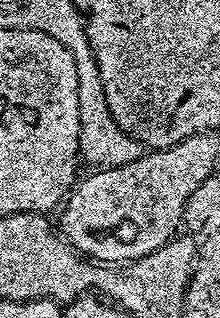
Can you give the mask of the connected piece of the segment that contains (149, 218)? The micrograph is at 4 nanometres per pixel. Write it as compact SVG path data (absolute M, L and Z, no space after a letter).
M140 158L136 162L138 165L128 163L90 171L94 173L83 181L81 178L65 198L61 232L74 249L95 262L126 263L146 257L171 240L183 224L186 198L178 190L178 177L146 173L142 169L146 161Z

